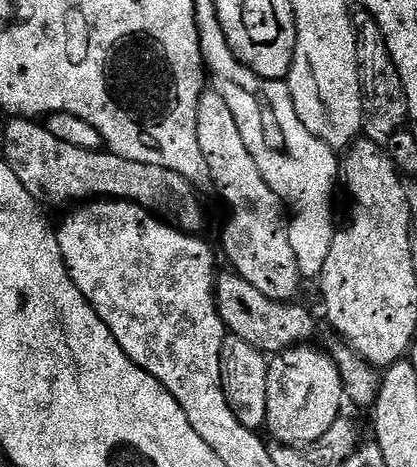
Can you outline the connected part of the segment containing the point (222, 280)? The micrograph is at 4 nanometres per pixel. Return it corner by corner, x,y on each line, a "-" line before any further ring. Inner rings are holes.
226,272
218,274
215,305
219,308
223,326
230,336
243,339
249,343
249,347
255,347
265,355
281,354
312,340
310,337
315,333
315,321
305,306
269,299
261,295
253,283
245,283
238,273

